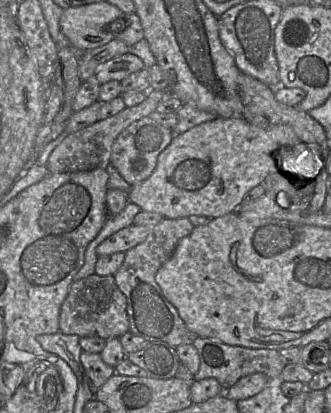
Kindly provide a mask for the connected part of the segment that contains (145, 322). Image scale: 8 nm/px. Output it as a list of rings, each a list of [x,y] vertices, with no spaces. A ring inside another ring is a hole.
[[[164,218],[147,238],[125,252],[121,267],[114,274],[115,283],[127,299],[129,330],[147,341],[163,341],[172,347],[192,343],[192,333],[178,314],[177,309],[166,299],[155,280],[160,267],[173,255],[178,242],[190,235],[194,225],[188,218]]]

